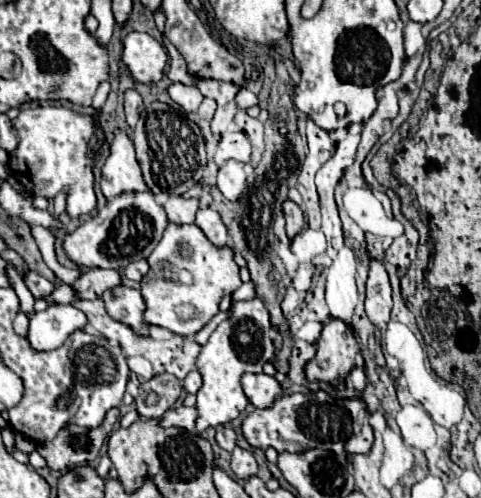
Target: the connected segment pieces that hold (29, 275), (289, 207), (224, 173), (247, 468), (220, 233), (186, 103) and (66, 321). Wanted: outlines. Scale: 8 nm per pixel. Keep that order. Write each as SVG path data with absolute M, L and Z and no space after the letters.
M32 270L26 272L26 280L24 282L26 282L28 290L34 294L34 298L48 296L54 290L54 284L52 282L48 282L44 276L40 276L38 272L32 272Z
M284 200L282 212L284 212L284 218L286 218L286 232L292 238L292 236L296 236L304 228L304 224L306 224L304 222L304 214L298 208L298 204L292 202L292 200Z
M228 160L218 170L216 186L228 200L240 200L246 188L246 166L238 164L236 160Z
M238 446L232 452L230 468L236 474L236 478L240 478L240 480L248 480L250 476L254 476L258 472L258 464L256 464L252 452L244 450L244 448L238 448Z
M200 208L196 212L196 224L202 228L202 232L208 236L208 240L216 246L224 246L228 242L226 226L220 218L220 214L212 208Z
M172 84L168 88L168 94L186 112L196 112L198 106L200 106L200 102L202 102L202 98L204 98L194 84L190 84L190 86L186 86L186 84Z
M54 304L54 306L48 306L46 310L30 316L28 340L30 340L34 350L54 350L54 348L60 348L64 344L64 340L74 330L82 330L82 326L86 326L86 324L88 324L88 320L86 320L86 314L82 310L74 308L72 304Z

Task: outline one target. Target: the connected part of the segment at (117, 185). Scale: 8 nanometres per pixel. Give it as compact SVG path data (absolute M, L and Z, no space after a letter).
M120 130L114 132L110 146L110 156L102 168L102 192L108 200L120 196L122 192L146 192L146 182L142 178L140 166L134 156L132 140Z

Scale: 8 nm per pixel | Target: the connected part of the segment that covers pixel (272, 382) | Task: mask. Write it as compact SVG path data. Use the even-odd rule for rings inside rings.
M246 374L246 376L242 376L242 388L244 388L248 400L256 408L272 406L272 402L282 394L282 388L276 382L276 378L266 376L266 374Z

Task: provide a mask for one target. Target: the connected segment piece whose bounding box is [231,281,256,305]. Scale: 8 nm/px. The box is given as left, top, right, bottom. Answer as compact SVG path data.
M249 281L247 284L242 284L235 292L232 293L232 302L234 303L241 300L250 300L256 296L255 289L252 281Z

